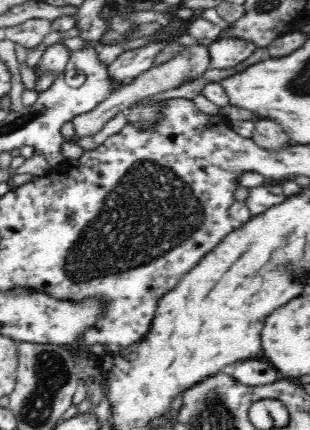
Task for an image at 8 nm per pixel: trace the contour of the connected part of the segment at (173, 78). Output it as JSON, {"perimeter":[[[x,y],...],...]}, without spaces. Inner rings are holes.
{"perimeter":[[[200,42],[199,44],[185,47],[175,58],[171,58],[171,60],[168,60],[165,64],[154,65],[149,68],[149,70],[139,74],[139,76],[121,84],[117,90],[107,94],[106,98],[95,106],[93,110],[75,116],[72,121],[77,138],[97,134],[109,120],[119,113],[125,113],[131,106],[139,104],[138,102],[140,100],[151,98],[158,93],[173,90],[173,88],[179,88],[179,86],[183,86],[187,82],[199,78],[199,76],[207,72],[207,69],[210,68],[209,63],[210,54],[208,44]]]}

